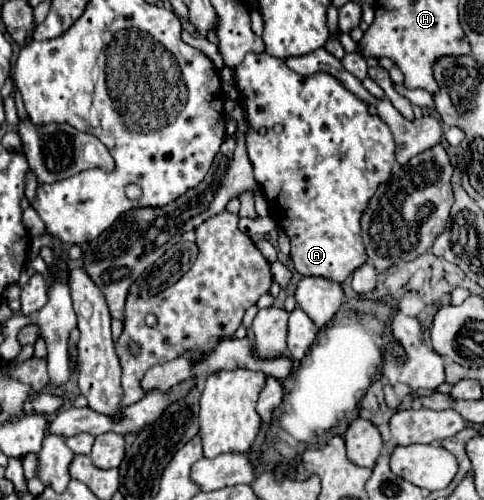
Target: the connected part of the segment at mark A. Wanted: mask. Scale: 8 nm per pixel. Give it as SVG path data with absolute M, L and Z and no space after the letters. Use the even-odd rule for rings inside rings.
M249 52L245 56L235 68L235 86L239 92L237 102L245 110L251 126L245 144L253 176L273 212L269 216L291 240L295 270L301 276L319 276L341 284L355 268L367 262L359 220L379 184L389 180L395 164L395 142L389 126L379 116L371 116L367 104L349 92L335 76L327 72L317 72L313 76L289 72L283 60L265 52ZM275 126L283 130L275 132ZM259 128L267 128L267 134L259 136Z

